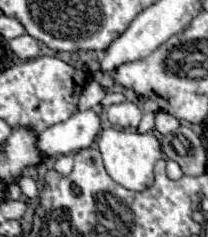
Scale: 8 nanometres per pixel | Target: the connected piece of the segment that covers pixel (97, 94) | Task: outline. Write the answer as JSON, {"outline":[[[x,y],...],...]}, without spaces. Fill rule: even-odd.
{"outline":[[[90,79],[90,81],[86,83],[82,95],[80,95],[80,111],[92,109],[92,107],[94,107],[96,103],[100,103],[104,97],[106,97],[106,89],[104,89],[98,81]]]}

